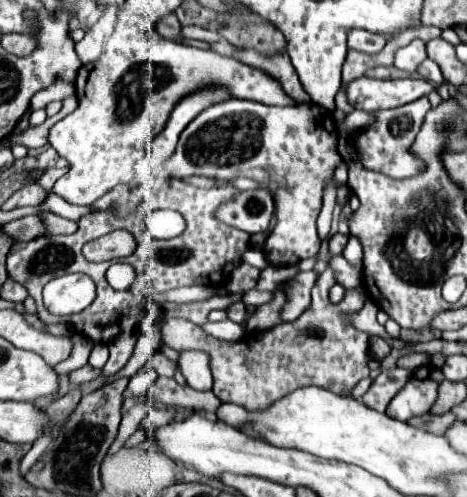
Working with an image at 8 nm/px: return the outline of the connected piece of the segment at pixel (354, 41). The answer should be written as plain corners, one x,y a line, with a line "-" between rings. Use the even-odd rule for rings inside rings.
365,29
347,31
347,39
349,39
349,49
357,49
363,53
379,53
383,49
383,45
389,41
387,35
371,33

